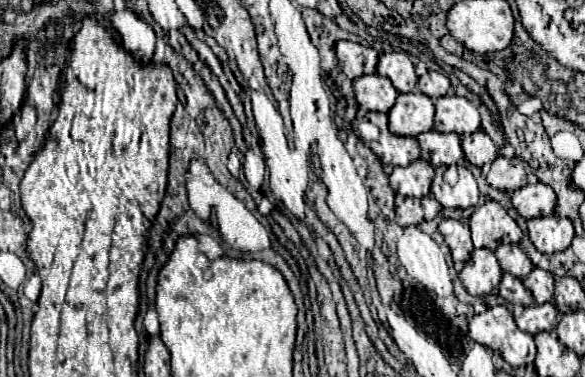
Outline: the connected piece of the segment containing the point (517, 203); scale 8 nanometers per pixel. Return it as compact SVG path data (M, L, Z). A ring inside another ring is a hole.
M535 183L535 185L525 185L513 193L513 207L523 219L533 219L533 217L543 217L551 215L557 197L555 191L545 185L545 183Z

